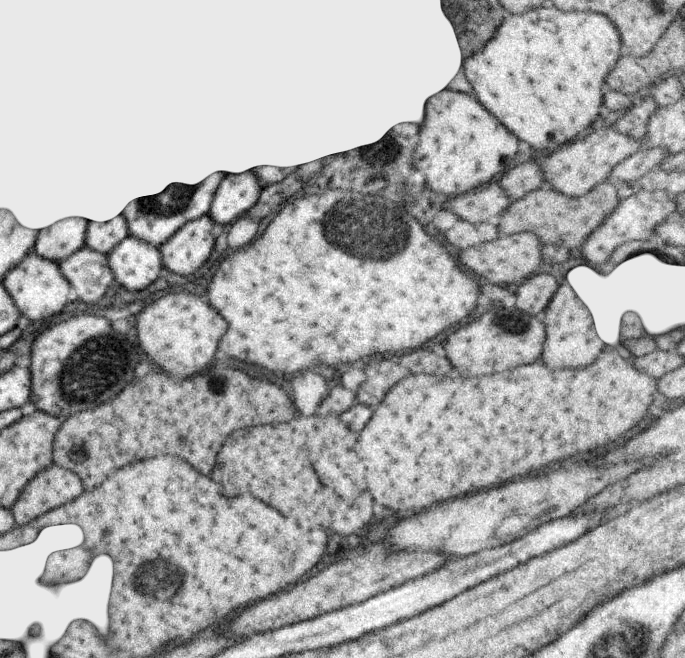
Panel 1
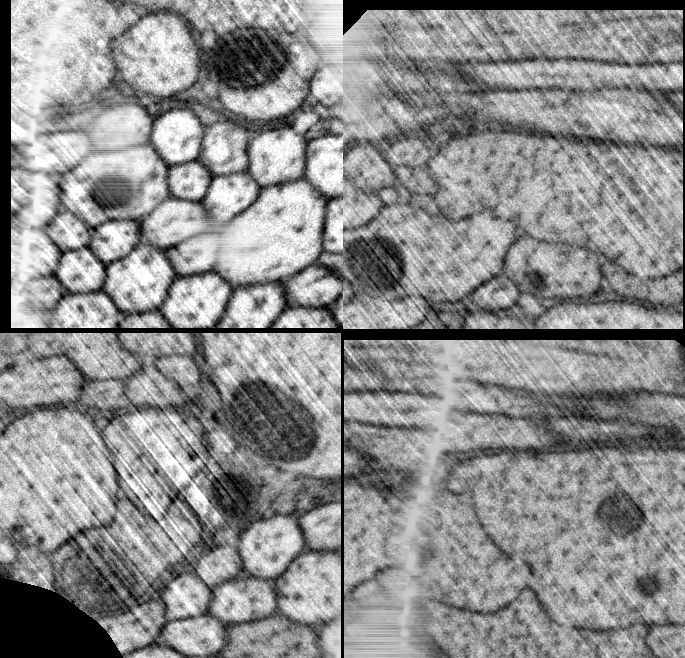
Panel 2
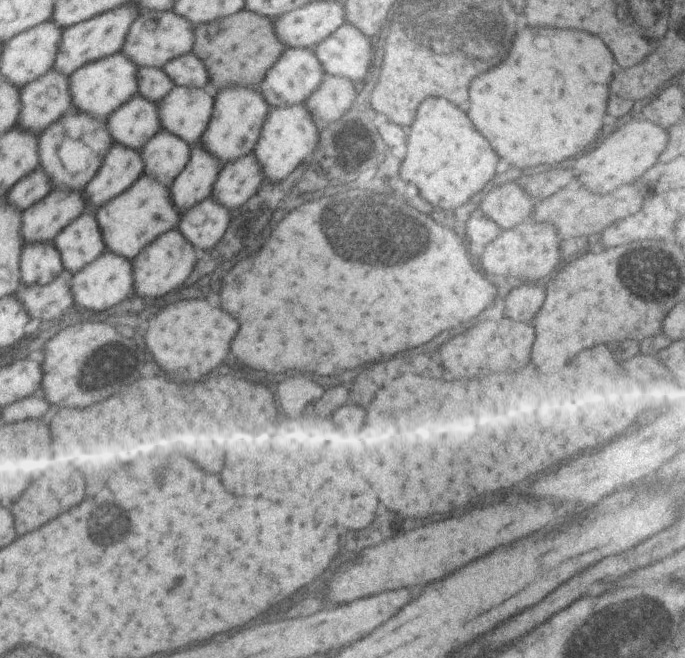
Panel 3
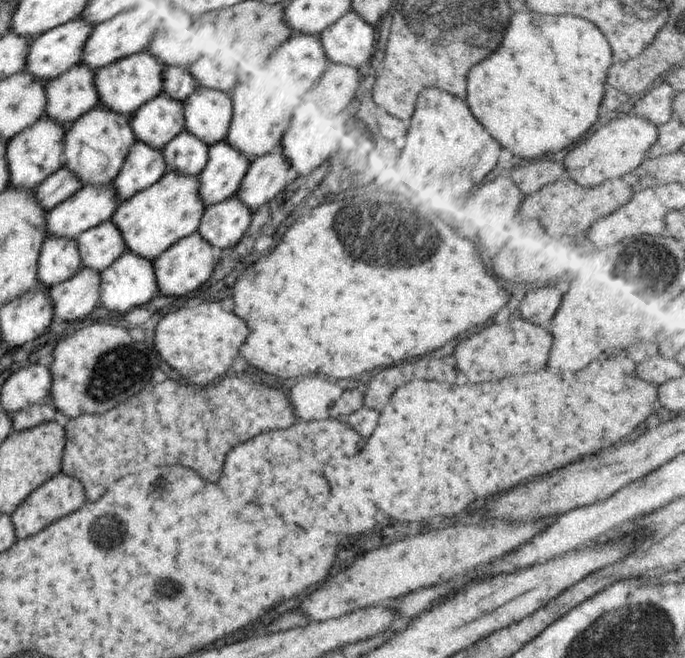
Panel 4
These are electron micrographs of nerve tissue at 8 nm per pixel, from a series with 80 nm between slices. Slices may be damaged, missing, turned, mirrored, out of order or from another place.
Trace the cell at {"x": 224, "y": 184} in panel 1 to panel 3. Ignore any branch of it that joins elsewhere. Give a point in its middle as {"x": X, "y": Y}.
{"x": 204, "y": 225}

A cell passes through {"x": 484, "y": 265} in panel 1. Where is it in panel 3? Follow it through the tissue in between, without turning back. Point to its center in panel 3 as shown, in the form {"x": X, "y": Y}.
{"x": 532, "y": 250}

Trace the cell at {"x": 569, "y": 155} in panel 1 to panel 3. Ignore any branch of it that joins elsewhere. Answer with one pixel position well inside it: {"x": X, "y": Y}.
{"x": 631, "y": 150}

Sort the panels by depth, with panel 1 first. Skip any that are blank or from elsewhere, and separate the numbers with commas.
1, 2, 4, 3

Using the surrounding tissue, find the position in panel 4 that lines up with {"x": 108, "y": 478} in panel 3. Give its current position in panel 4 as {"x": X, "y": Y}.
{"x": 108, "y": 487}

